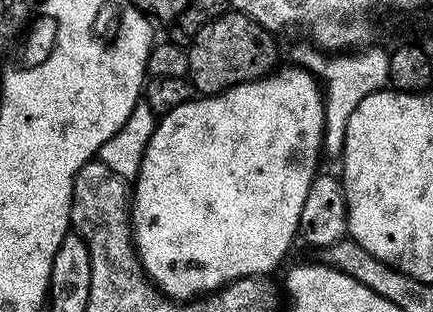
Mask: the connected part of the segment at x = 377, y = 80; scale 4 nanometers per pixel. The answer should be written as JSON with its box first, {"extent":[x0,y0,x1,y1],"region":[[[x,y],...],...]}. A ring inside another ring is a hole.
{"extent":[294,44,390,155],"region":[[[372,44],[358,52],[343,52],[338,56],[324,56],[318,49],[310,45],[299,46],[295,50],[294,61],[304,70],[315,75],[325,91],[323,111],[323,150],[326,153],[342,155],[345,144],[345,124],[349,124],[349,116],[353,116],[353,108],[365,100],[365,96],[376,94],[378,90],[388,85],[390,53],[378,45]],[[319,54],[320,55],[319,55]],[[369,56],[385,56],[384,58],[369,58]],[[327,57],[327,58],[322,58]]]}

